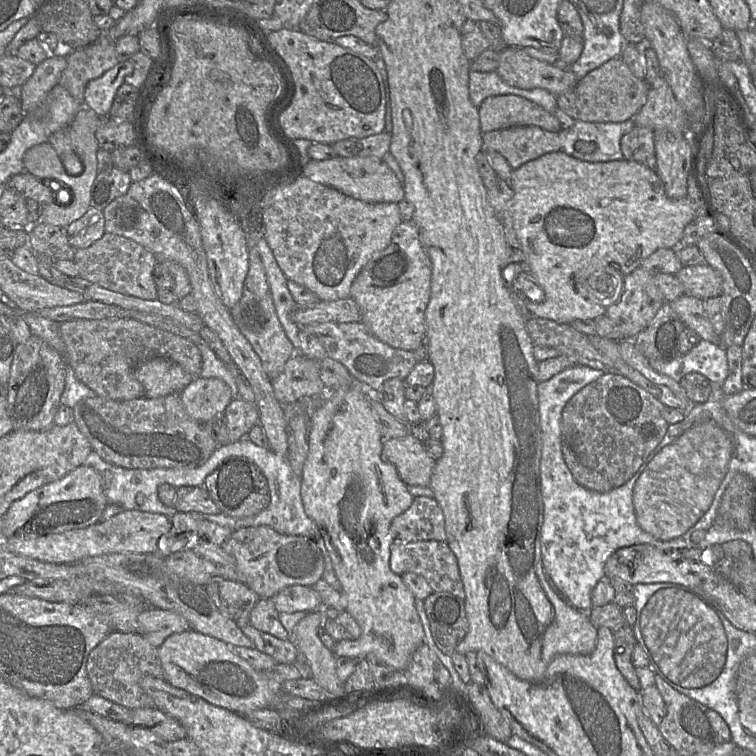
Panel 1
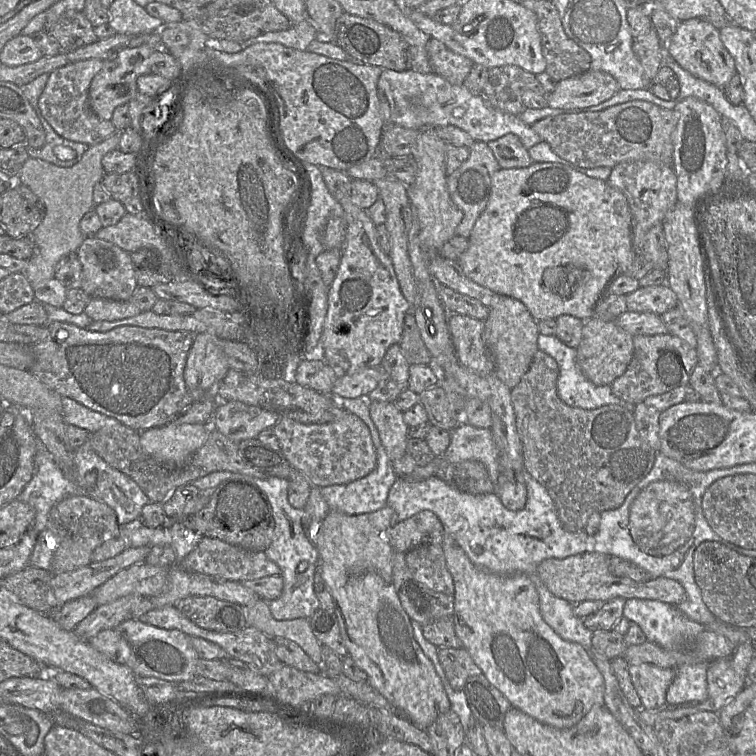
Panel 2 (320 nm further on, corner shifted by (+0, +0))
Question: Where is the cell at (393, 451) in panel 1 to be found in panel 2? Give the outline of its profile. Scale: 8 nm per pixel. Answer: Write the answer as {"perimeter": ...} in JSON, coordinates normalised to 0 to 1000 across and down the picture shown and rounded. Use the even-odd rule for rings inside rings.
{"perimeter":[[[492,530],[489,552],[496,561],[515,607],[521,611],[538,599],[538,570],[533,546],[520,532]]]}

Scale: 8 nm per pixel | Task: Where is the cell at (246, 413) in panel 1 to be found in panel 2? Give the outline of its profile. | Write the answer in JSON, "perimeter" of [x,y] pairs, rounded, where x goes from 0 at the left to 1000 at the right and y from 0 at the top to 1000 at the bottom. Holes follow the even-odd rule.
{"perimeter":[[[444,537],[443,554],[438,558],[402,561],[370,552],[360,569],[384,616],[399,624],[411,643],[427,646],[459,640],[485,630],[499,615],[499,598],[487,565],[451,537]]]}

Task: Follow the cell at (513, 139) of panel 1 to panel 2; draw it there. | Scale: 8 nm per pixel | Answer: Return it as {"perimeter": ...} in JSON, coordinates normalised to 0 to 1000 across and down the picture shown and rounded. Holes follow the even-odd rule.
{"perimeter":[[[669,177],[656,185],[644,188],[663,222],[694,222],[705,213],[687,183],[680,177]]]}

